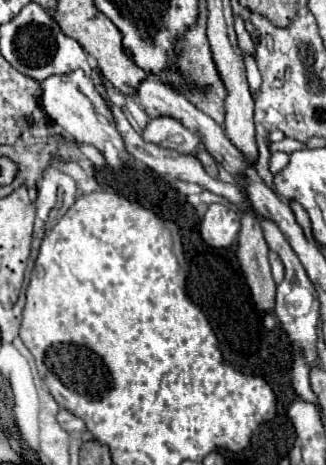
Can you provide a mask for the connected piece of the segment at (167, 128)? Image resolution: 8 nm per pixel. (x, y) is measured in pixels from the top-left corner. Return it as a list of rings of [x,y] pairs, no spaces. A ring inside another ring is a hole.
[[[171,116],[151,118],[143,130],[143,138],[159,146],[169,146],[173,150],[179,150],[183,154],[195,152],[199,144],[197,134],[193,134],[189,128],[185,128],[179,120]]]

